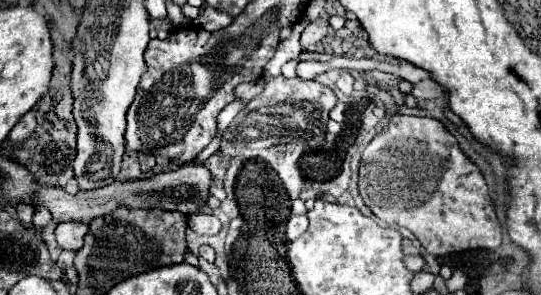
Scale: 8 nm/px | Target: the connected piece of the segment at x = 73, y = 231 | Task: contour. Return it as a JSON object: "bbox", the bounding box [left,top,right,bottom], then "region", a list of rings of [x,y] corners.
{"bbox":[55,221,89,251],"region":[[[65,221],[65,223],[59,223],[57,225],[55,239],[57,239],[57,243],[59,243],[61,249],[77,251],[77,249],[81,249],[81,243],[83,243],[83,237],[85,237],[87,229],[89,229],[87,223],[81,223],[81,221]]]}

